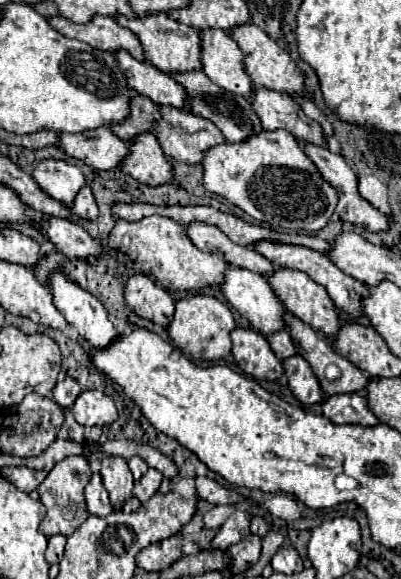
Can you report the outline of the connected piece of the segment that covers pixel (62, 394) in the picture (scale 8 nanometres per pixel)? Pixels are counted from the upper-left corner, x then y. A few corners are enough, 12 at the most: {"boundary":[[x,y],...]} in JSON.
{"boundary":[[61,377],[51,397],[71,407],[81,393],[73,377]]}

